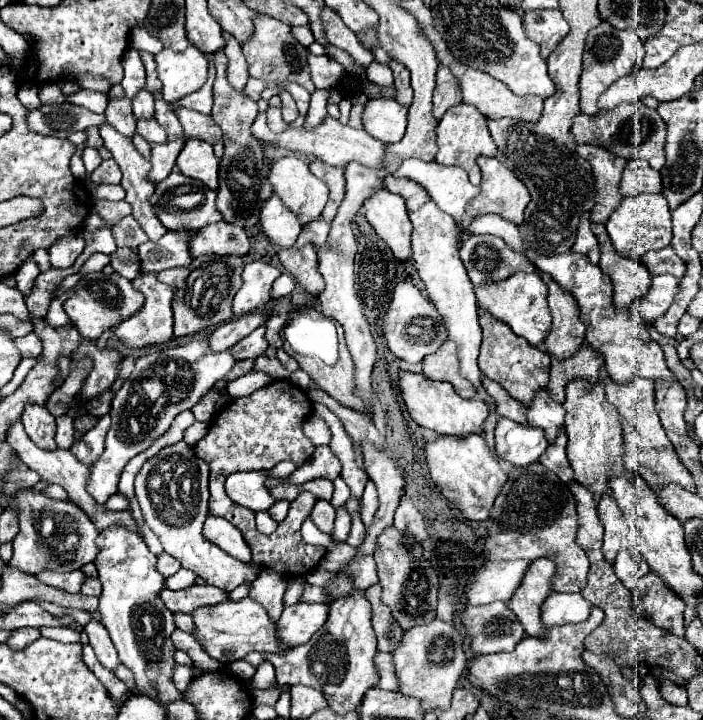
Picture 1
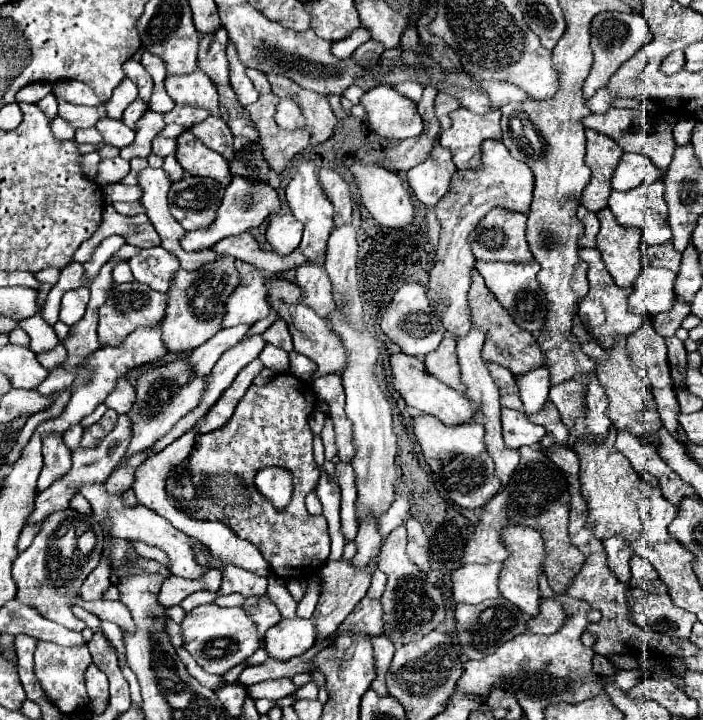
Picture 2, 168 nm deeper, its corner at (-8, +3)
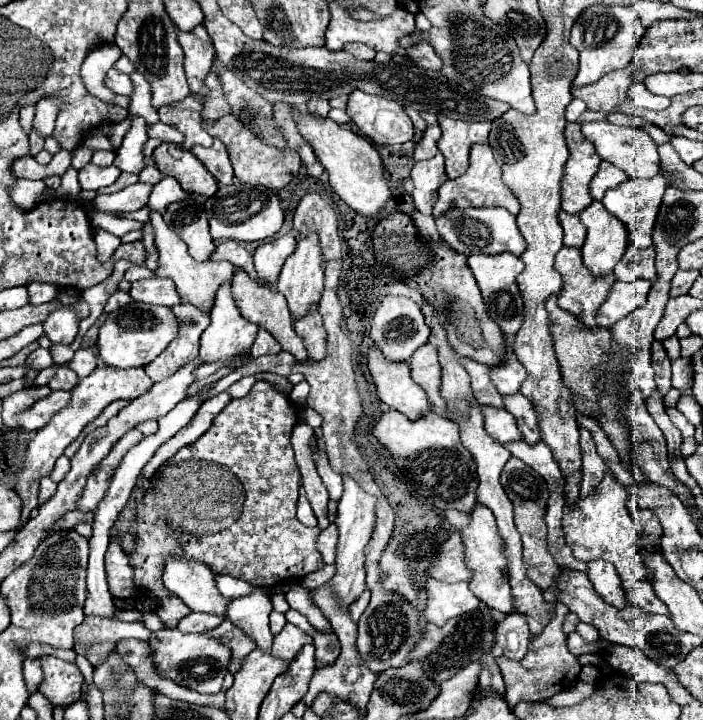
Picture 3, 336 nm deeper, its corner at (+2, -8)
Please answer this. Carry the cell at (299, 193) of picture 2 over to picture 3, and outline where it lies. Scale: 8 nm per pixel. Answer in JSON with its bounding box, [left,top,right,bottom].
[276,231,324,317]

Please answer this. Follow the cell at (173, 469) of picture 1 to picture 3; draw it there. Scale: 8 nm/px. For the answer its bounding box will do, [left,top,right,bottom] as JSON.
[226,589,272,651]

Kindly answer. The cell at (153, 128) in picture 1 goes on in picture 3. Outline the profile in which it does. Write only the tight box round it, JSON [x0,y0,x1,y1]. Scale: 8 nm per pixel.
[140,163,162,185]

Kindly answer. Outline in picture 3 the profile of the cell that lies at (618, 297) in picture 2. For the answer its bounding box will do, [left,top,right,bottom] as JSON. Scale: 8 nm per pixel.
[556,247,616,329]

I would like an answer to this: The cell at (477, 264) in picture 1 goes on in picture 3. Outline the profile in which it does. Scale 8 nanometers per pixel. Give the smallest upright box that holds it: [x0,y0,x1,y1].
[436,207,524,257]

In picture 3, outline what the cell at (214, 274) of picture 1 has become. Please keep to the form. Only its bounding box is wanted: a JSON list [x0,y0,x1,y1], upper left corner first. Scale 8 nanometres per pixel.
[146,303,210,383]

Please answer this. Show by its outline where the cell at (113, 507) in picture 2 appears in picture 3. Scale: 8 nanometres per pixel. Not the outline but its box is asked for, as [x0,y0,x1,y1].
[162,557,228,615]

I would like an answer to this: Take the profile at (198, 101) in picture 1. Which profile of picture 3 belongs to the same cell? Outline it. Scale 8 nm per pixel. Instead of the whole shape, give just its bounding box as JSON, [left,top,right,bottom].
[148,121,184,145]

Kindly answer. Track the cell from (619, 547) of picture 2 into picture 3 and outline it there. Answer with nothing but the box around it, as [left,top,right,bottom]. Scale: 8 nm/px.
[588,559,628,607]

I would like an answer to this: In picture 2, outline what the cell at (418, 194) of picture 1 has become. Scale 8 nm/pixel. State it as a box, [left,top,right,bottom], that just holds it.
[408,144,454,206]

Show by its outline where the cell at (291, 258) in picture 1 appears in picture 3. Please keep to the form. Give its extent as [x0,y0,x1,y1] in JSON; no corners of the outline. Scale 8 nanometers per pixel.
[294,305,326,361]

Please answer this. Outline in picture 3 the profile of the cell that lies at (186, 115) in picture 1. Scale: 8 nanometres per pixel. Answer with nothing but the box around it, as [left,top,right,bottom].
[190,139,232,185]

